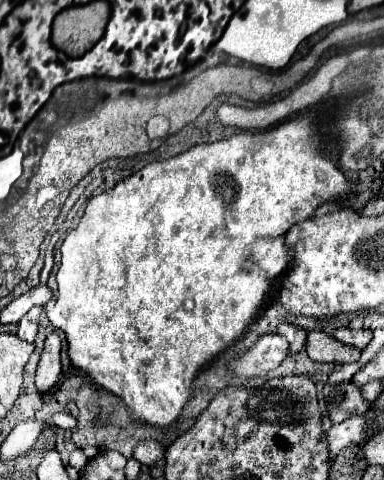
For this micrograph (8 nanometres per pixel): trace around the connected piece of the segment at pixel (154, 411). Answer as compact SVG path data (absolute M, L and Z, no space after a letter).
M295 118L275 128L269 128L265 132L239 132L225 140L193 146L187 152L173 156L169 160L151 162L143 166L139 172L131 174L129 178L117 182L115 188L99 196L93 196L77 228L71 230L63 240L61 264L57 270L59 294L57 294L57 302L45 310L47 318L55 328L61 328L65 332L69 342L67 354L71 364L81 372L85 372L91 378L91 382L119 396L129 406L133 420L141 420L153 426L173 424L189 400L191 384L197 378L197 372L219 352L223 352L227 346L239 340L243 332L257 320L255 316L261 310L271 280L267 278L265 272L261 272L261 268L255 268L255 264L247 264L249 244L255 242L257 238L283 236L295 224L295 208L299 208L299 200L315 200L315 196L323 196L323 202L329 202L347 196L353 190L353 184L345 180L343 172L337 168L335 160L329 160L329 156L327 160L315 160L315 168L299 168L299 144L303 144L303 136L307 136L307 128L311 128L311 140L315 140L313 120Z

